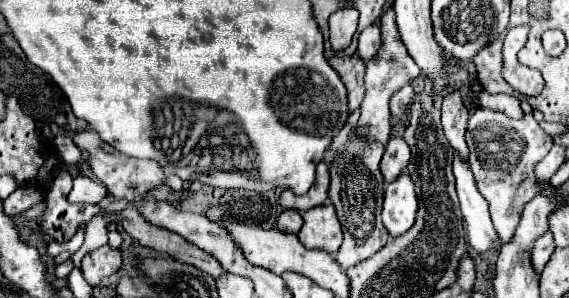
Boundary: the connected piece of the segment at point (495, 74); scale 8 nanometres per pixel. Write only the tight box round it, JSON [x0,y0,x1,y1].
[473,37,515,95]

